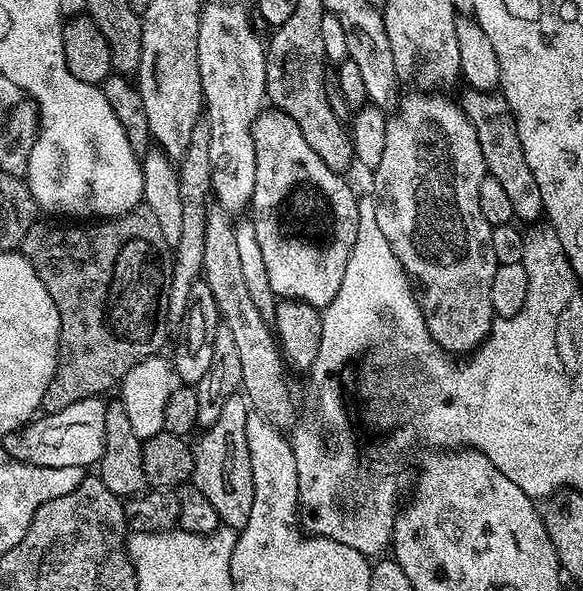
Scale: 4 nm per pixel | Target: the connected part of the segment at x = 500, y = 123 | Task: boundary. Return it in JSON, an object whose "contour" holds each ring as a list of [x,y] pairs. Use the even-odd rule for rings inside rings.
{"contour":[[[464,89],[458,96],[458,102],[470,125],[474,125],[474,133],[478,133],[485,172],[502,185],[510,200],[513,216],[521,219],[524,225],[535,224],[539,220],[536,218],[544,215],[542,193],[538,190],[538,181],[534,181],[534,173],[530,173],[530,165],[526,165],[526,153],[522,153],[522,141],[518,141],[518,129],[510,105],[504,100],[503,94],[471,89]]]}

